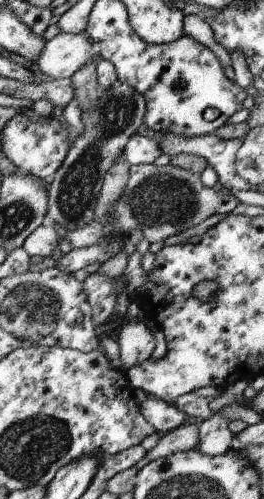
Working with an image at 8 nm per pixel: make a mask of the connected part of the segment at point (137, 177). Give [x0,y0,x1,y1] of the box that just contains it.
[65,163,238,249]

